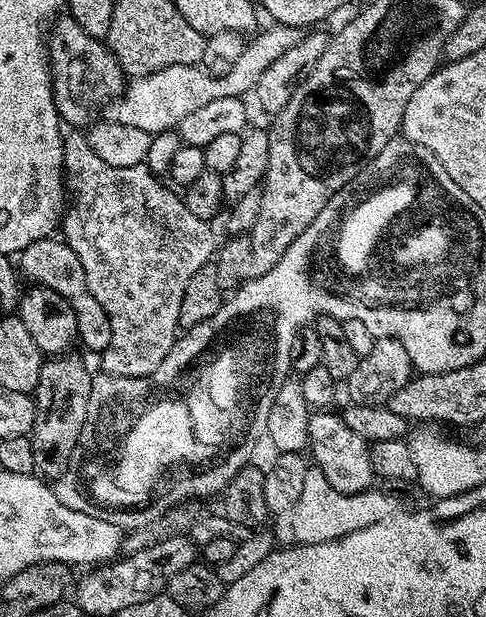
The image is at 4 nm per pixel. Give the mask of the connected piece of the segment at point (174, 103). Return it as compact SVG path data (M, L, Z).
M271 23L269 27L263 27L253 37L255 40L243 47L236 66L232 66L232 70L228 70L228 74L223 76L211 76L201 66L168 66L152 74L133 77L123 88L122 95L105 105L105 119L120 122L124 126L136 126L151 134L168 132L177 129L186 115L192 114L192 110L197 110L207 102L216 102L216 98L225 96L245 97L245 92L247 95L253 89L260 74L264 74L264 70L268 70L268 66L272 66L272 62L276 62L276 58L280 58L284 50L296 46L298 39L304 35L303 29L284 24Z

